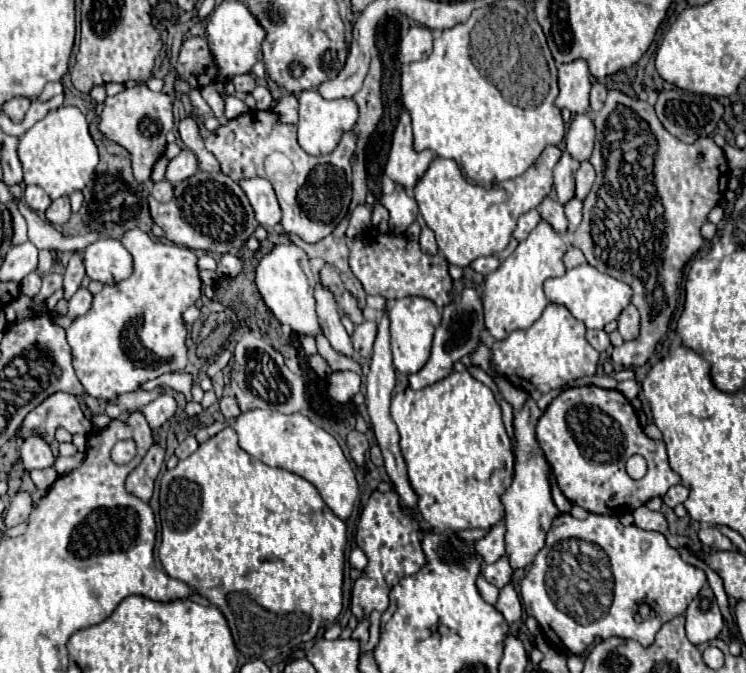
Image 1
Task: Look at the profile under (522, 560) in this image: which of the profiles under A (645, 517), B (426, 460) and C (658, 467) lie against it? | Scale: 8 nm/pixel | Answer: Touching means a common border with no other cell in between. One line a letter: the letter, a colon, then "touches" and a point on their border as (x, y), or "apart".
A: apart
B: touches (511, 480)
C: touches (537, 442)

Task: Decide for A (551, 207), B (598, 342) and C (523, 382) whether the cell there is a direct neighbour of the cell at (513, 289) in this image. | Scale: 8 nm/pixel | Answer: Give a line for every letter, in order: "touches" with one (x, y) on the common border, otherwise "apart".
A: touches (553, 228)
B: apart
C: touches (522, 328)

